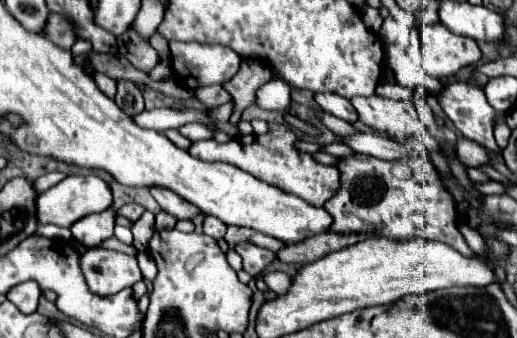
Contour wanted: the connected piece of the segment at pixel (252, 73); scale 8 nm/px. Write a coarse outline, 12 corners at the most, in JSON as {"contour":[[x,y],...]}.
{"contour":[[258,58],[242,60],[238,74],[224,84],[236,102],[229,120],[254,104],[258,86],[272,80],[270,66]]}

